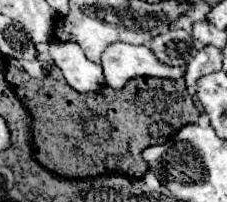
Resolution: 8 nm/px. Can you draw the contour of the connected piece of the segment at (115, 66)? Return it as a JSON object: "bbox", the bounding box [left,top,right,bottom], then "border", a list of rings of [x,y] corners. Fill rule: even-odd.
{"bbox":[101,42,185,90],"border":[[[125,42],[109,44],[101,56],[103,76],[107,86],[119,90],[127,80],[137,76],[157,78],[181,78],[185,72],[173,66],[161,66],[147,46],[133,46]]]}

